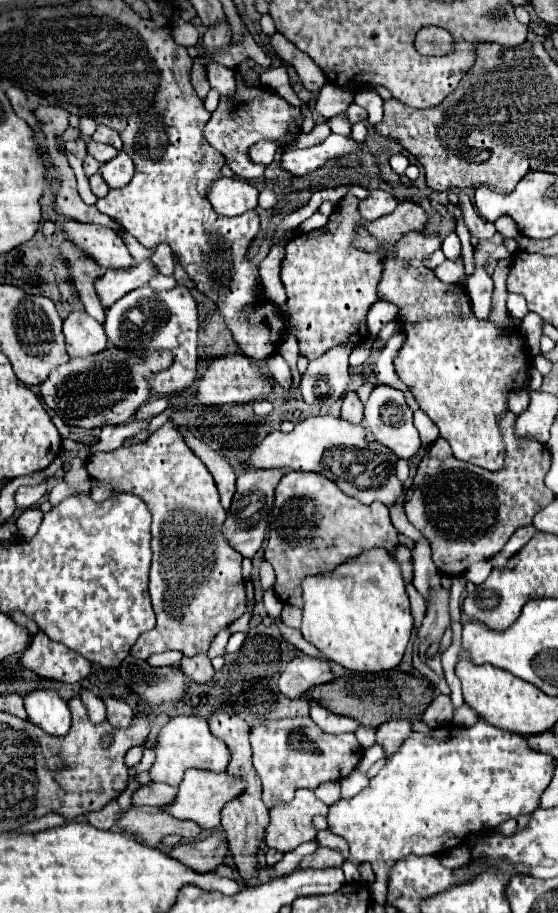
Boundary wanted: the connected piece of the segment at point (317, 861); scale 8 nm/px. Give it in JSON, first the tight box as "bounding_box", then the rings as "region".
{"bounding_box":[297,848,343,868],"region":[[[317,848],[315,854],[305,856],[297,868],[341,868],[343,856],[331,848]]]}

